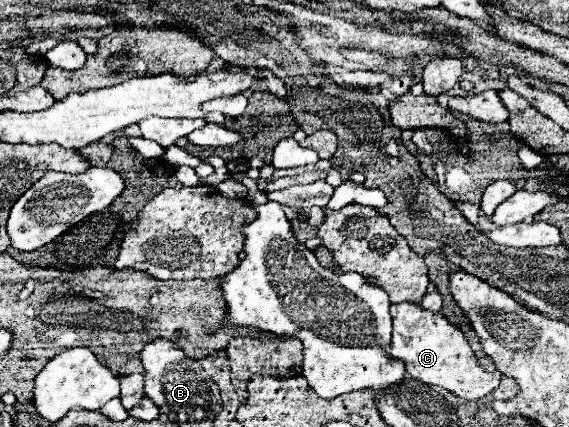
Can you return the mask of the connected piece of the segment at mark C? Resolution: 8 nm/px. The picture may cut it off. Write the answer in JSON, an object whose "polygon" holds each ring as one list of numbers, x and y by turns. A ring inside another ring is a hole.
{"polygon":[[402,302,390,306,392,316,392,342,388,356,394,360,402,360,406,372,432,386,440,386,450,390,462,400,478,400,496,390,502,374,498,370,486,372,478,366,470,344,458,326,450,324,442,314,434,314,428,310,420,310,416,304]]}

